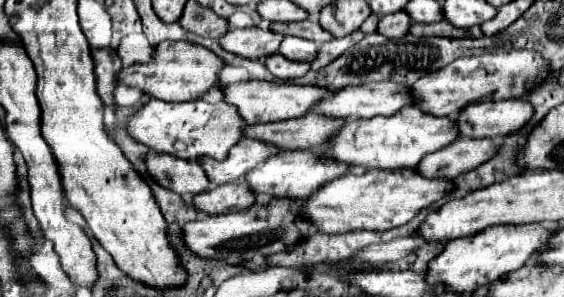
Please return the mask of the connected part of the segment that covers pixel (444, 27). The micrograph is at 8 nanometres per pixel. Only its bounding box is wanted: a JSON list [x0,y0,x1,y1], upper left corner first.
[410,20,468,38]

